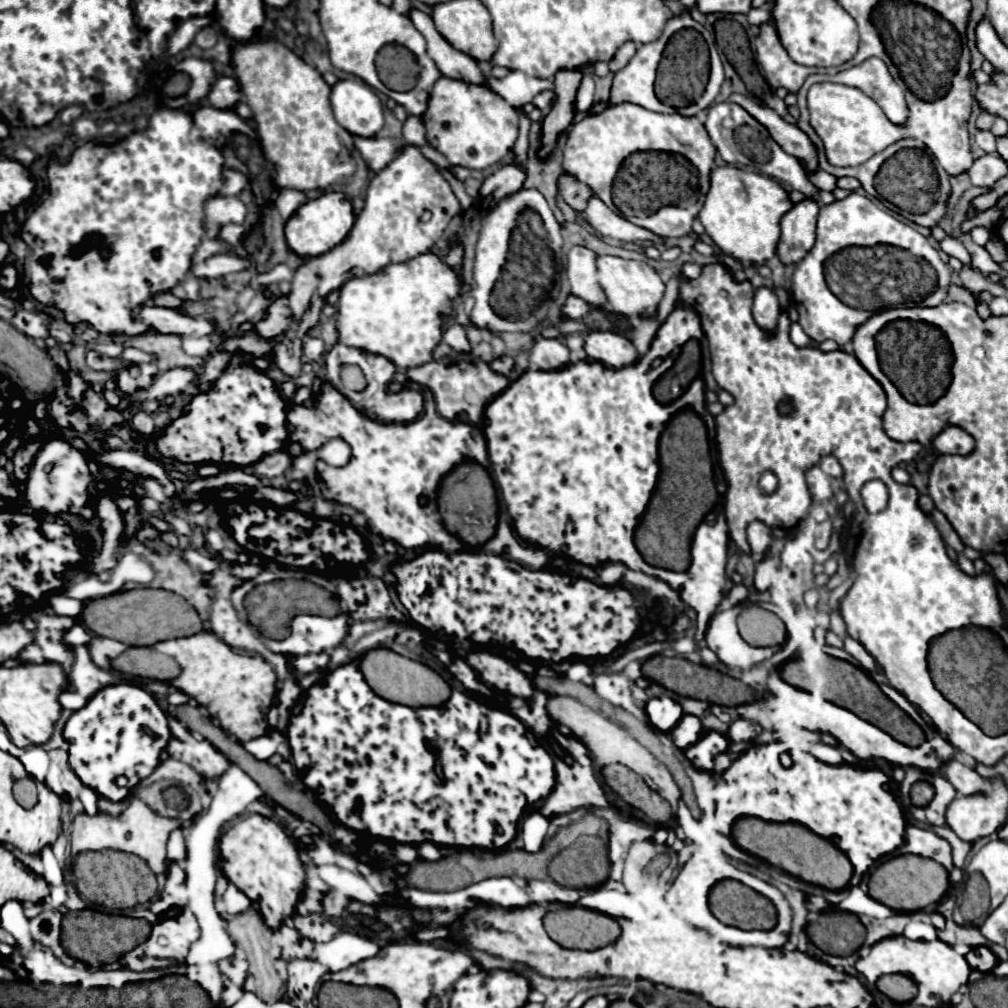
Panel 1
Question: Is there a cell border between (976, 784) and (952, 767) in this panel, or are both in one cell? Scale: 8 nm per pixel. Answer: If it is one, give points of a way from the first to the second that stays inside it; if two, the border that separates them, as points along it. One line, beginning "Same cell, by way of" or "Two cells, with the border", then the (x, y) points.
Same cell, by way of (965, 776)

